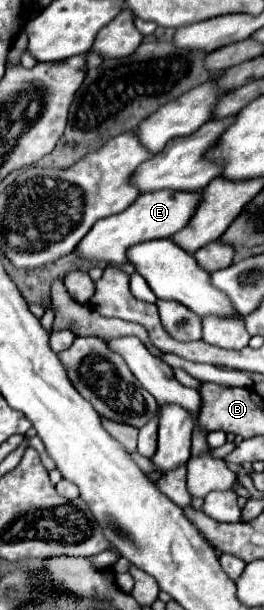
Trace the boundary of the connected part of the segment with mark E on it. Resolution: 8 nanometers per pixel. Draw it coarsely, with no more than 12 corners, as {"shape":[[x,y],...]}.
{"shape":[[147,192],[101,218],[75,254],[123,264],[127,250],[179,232],[201,192]]}

